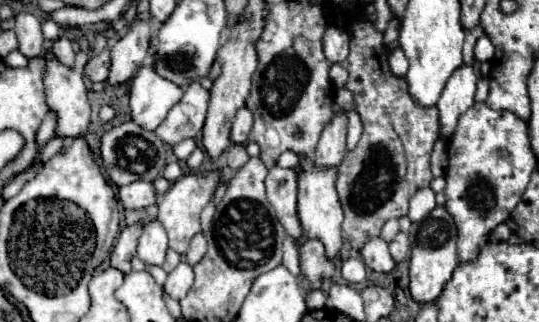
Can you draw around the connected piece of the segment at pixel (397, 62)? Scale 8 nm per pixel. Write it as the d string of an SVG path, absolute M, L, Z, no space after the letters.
M394 48L390 52L388 60L390 60L390 70L392 70L394 76L404 76L408 72L408 60L406 60L406 56L400 48Z

